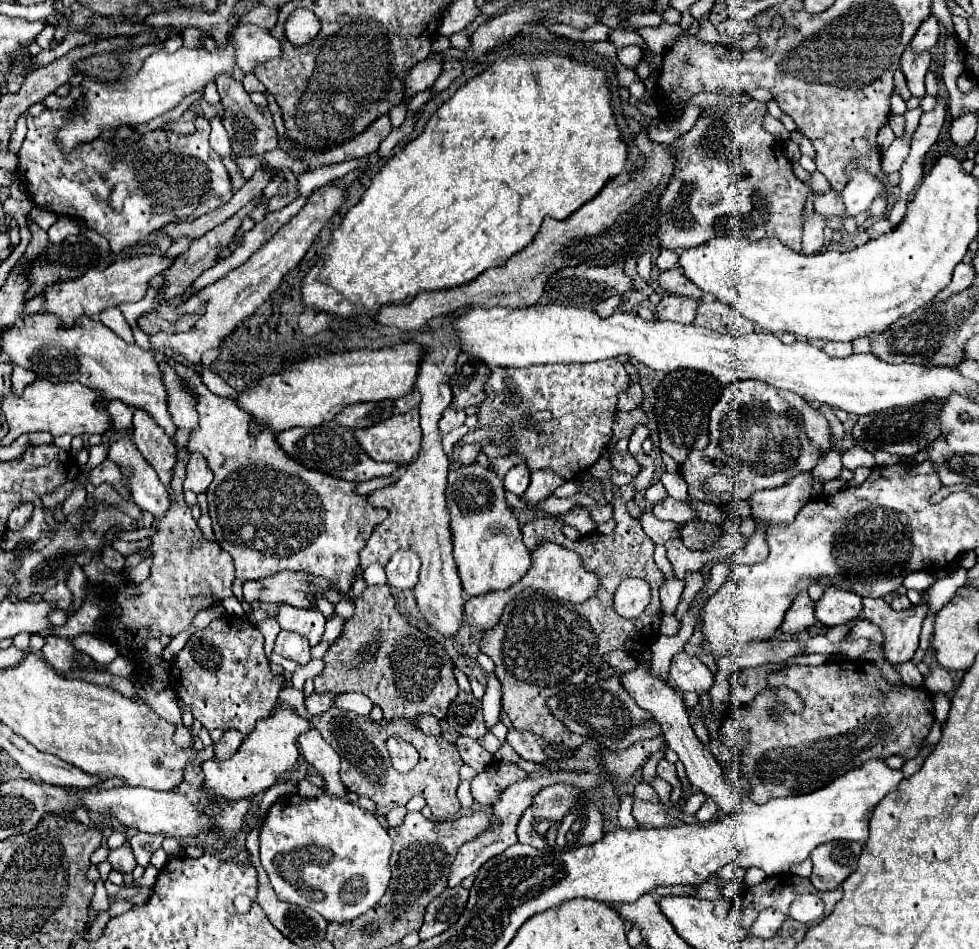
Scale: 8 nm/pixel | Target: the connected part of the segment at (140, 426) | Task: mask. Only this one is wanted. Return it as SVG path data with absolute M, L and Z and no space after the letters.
M135 410L133 426L135 426L135 432L131 436L131 442L137 446L143 458L147 458L147 462L155 468L159 480L167 486L169 494L173 496L171 478L173 478L173 466L177 464L175 444L163 432L163 428L155 424L155 420L151 420L149 414L141 410Z

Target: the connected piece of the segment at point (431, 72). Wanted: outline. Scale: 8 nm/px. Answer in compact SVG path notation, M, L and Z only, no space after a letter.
M443 52L419 62L419 66L415 66L415 70L411 70L411 74L407 76L407 96L431 88L441 74L441 62L443 62Z

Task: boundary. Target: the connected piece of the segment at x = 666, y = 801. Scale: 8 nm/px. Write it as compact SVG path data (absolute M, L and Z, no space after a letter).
M655 777L655 780L653 780L650 785L658 793L661 803L667 806L667 808L673 808L670 801L670 793L672 790L672 786L670 784L659 777Z

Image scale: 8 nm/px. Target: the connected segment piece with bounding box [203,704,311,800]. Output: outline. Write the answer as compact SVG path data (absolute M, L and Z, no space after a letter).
M291 704L275 706L275 712L259 720L255 724L255 730L245 736L241 748L225 762L207 760L203 762L203 774L205 774L205 794L211 794L211 798L225 798L225 800L239 800L239 798L253 798L263 794L267 788L271 788L277 778L291 770L299 758L297 738L305 734L311 728L309 720L297 714L297 710Z

